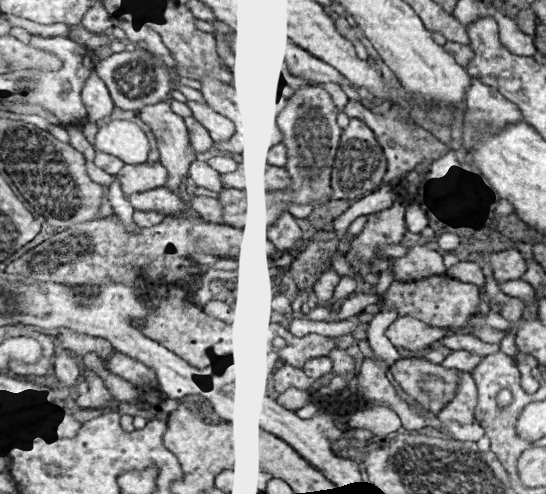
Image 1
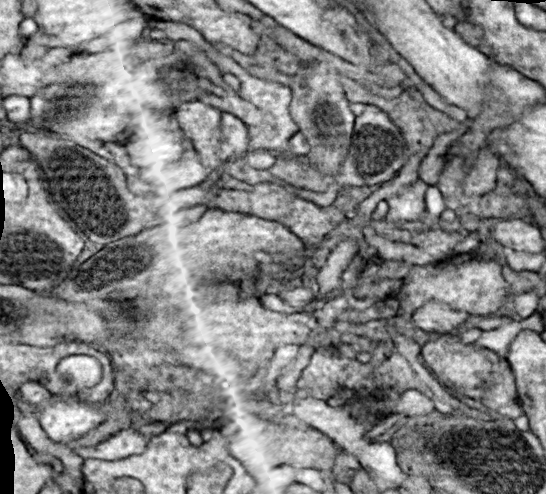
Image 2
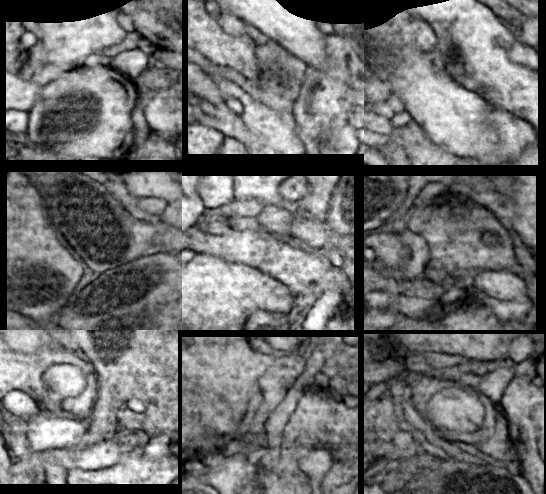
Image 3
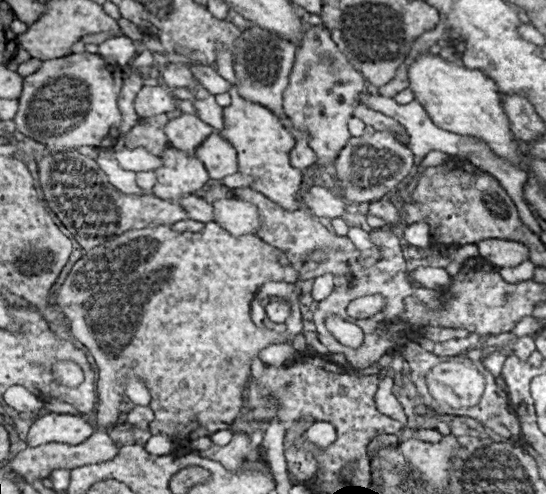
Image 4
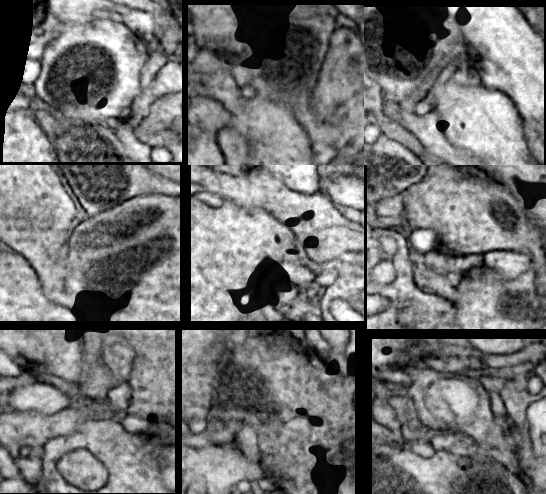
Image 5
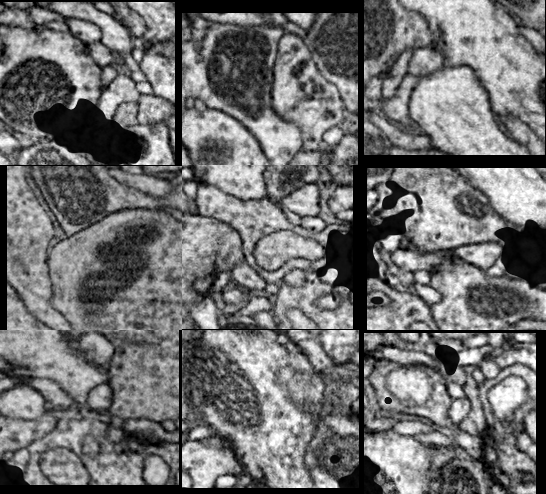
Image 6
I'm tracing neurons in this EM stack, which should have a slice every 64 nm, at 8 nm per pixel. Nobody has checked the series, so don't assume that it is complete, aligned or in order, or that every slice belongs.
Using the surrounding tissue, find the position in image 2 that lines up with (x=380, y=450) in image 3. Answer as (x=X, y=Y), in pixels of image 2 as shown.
(x=388, y=408)

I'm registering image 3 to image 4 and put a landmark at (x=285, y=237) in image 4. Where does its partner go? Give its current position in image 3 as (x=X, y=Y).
(x=279, y=267)

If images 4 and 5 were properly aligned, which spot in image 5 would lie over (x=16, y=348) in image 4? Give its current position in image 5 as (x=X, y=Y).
(x=9, y=303)

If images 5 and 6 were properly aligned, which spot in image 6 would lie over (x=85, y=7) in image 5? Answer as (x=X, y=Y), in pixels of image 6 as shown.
(x=35, y=21)

